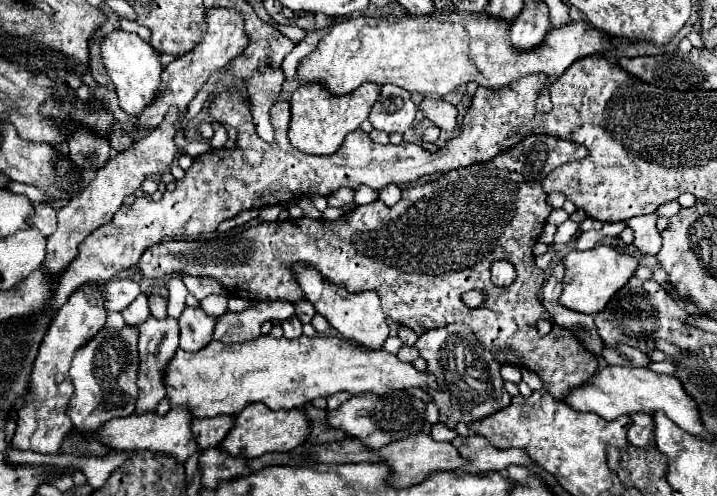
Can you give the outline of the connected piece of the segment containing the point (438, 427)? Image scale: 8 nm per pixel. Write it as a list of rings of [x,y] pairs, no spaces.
[[[433,424],[433,428],[431,428],[431,436],[433,436],[435,440],[451,442],[451,438],[455,438],[457,432],[455,432],[455,430],[449,430],[449,428],[443,426],[443,424]]]

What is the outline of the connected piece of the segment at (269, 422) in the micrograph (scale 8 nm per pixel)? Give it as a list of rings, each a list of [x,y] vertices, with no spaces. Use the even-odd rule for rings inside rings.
[[[255,402],[243,408],[243,412],[235,414],[235,424],[231,426],[231,432],[223,438],[219,448],[227,452],[229,456],[241,456],[241,458],[257,458],[265,452],[289,452],[305,442],[309,434],[309,422],[303,414],[303,410],[269,410],[265,404]]]

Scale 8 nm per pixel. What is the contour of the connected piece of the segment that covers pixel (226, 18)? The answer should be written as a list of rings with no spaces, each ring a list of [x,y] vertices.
[[[215,8],[215,10],[209,10],[209,12],[207,12],[207,34],[205,34],[205,38],[203,38],[203,40],[201,40],[201,42],[199,42],[199,44],[197,44],[197,46],[195,46],[195,48],[191,50],[191,52],[187,52],[187,54],[183,54],[181,58],[177,58],[175,62],[171,62],[169,66],[165,66],[165,70],[163,70],[163,78],[165,78],[165,88],[163,88],[161,92],[159,92],[159,96],[155,98],[155,102],[153,102],[151,106],[147,106],[147,108],[145,108],[143,112],[141,112],[141,116],[137,116],[137,120],[135,120],[135,124],[137,124],[137,128],[155,128],[155,126],[159,126],[159,124],[163,122],[163,118],[165,118],[165,114],[167,114],[167,110],[169,110],[171,106],[177,106],[177,108],[181,110],[180,113],[180,122],[181,122],[182,121],[181,114],[183,114],[183,116],[187,114],[187,106],[189,106],[189,102],[191,102],[191,100],[193,100],[193,98],[197,96],[197,92],[199,92],[199,90],[201,90],[201,88],[205,86],[205,82],[209,80],[209,76],[211,76],[211,74],[215,74],[215,72],[221,72],[221,70],[223,70],[223,68],[225,68],[225,66],[227,66],[227,64],[229,64],[229,62],[231,62],[233,58],[237,58],[237,56],[239,56],[239,54],[241,54],[241,52],[243,52],[243,50],[245,50],[247,46],[249,46],[249,36],[247,36],[247,32],[245,32],[245,26],[243,26],[243,16],[241,16],[241,14],[237,12],[237,10],[229,10],[229,8]]]

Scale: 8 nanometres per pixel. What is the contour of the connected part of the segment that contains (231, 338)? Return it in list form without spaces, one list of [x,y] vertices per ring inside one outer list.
[[[259,301],[250,303],[245,312],[239,314],[223,314],[215,326],[213,338],[223,344],[235,344],[235,342],[247,342],[261,336],[261,324],[265,320],[285,320],[295,314],[295,308],[291,308],[291,302]]]

